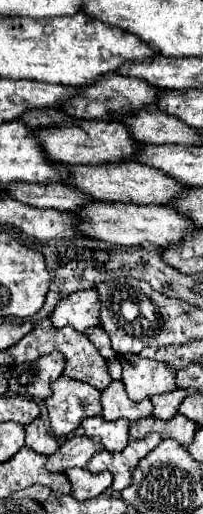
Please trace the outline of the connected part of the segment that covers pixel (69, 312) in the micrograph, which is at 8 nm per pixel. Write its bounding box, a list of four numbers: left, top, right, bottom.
[50,289,102,335]

